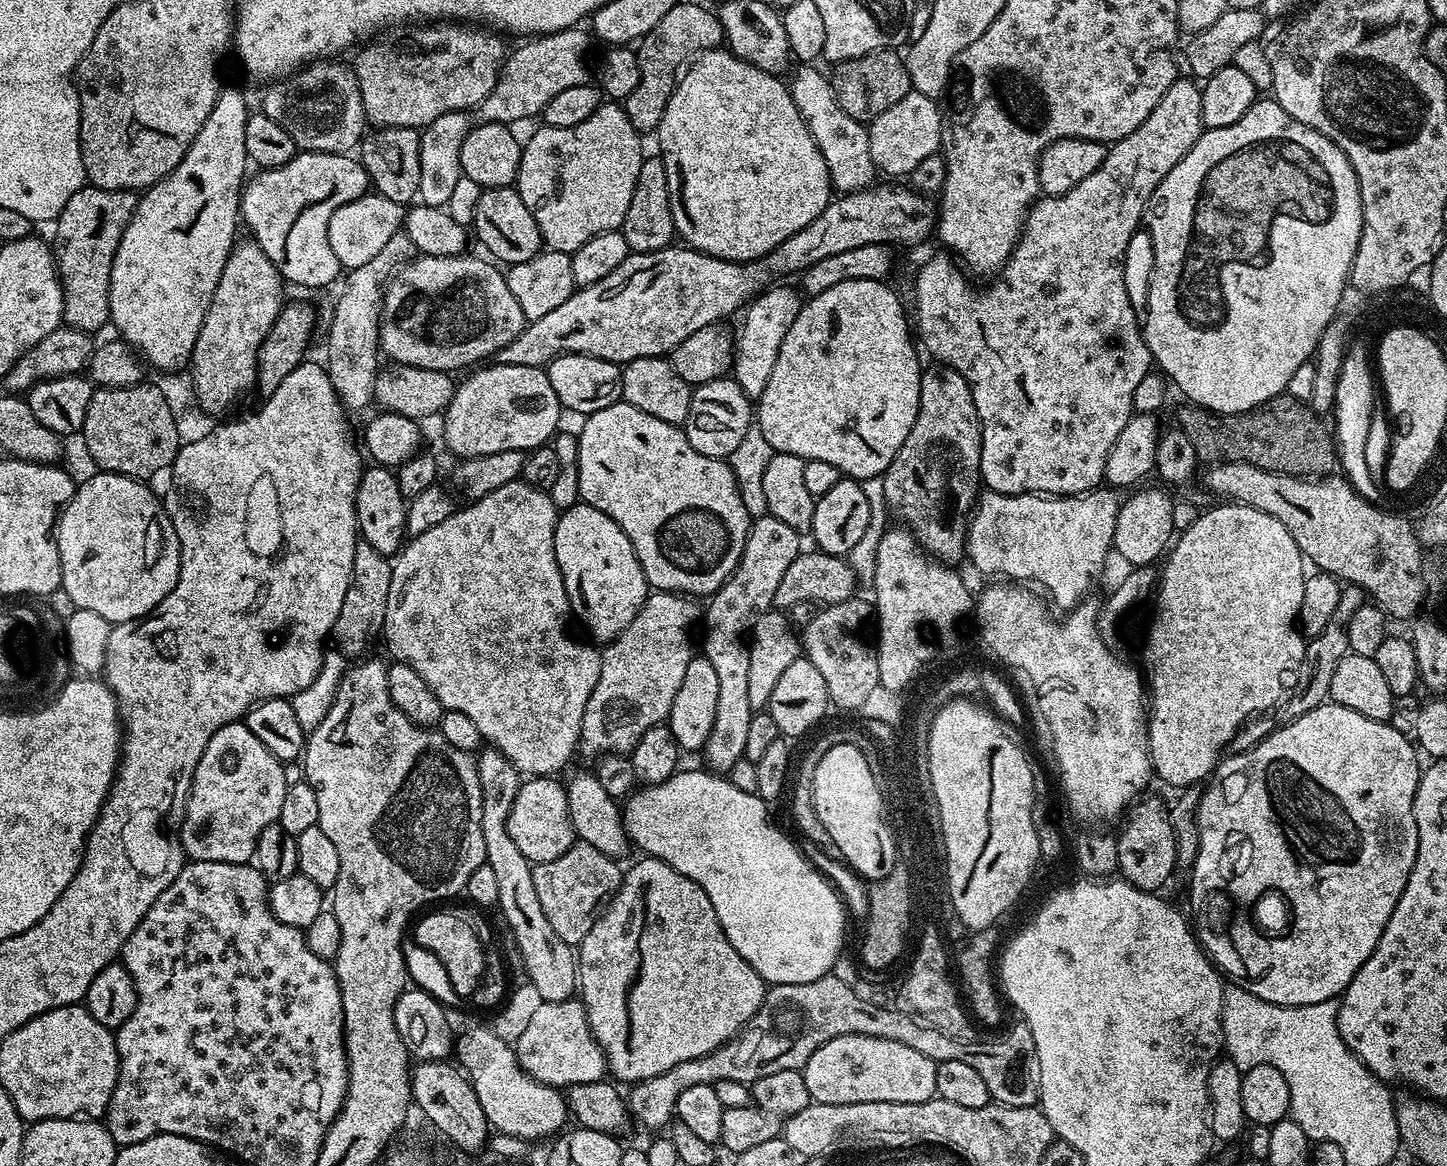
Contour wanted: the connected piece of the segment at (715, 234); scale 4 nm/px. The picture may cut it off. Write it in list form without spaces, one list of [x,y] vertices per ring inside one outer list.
[[[723,47],[701,52],[677,79],[658,129],[658,152],[666,166],[676,234],[687,247],[723,260],[757,260],[810,226],[833,199],[826,158],[794,106],[789,85],[780,80],[779,75],[758,70]]]

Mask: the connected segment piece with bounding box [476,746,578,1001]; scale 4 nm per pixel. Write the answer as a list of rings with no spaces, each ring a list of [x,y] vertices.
[[[491,746],[485,747],[476,756],[476,769],[478,782],[482,786],[482,838],[486,838],[486,862],[498,877],[498,912],[504,915],[520,947],[520,960],[528,971],[528,980],[533,990],[540,995],[539,999],[573,999],[578,988],[577,953],[573,945],[562,942],[562,938],[554,934],[550,922],[546,922],[546,914],[542,914],[542,906],[538,902],[538,893],[534,891],[532,865],[522,850],[514,846],[514,838],[510,838],[510,806],[514,806],[514,798],[518,798],[522,774],[498,749]]]

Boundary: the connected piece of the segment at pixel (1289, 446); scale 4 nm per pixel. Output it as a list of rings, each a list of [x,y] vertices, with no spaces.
[[[1281,394],[1238,414],[1211,412],[1208,408],[1201,408],[1200,405],[1191,402],[1183,406],[1185,408],[1180,412],[1178,427],[1186,434],[1186,438],[1190,438],[1197,461],[1208,460],[1209,465],[1246,462],[1262,470],[1305,478],[1323,478],[1337,471],[1337,443],[1333,433],[1324,429],[1325,421],[1303,400],[1295,400],[1293,396]]]

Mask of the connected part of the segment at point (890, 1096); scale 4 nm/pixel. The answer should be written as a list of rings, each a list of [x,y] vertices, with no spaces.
[[[846,1034],[818,1046],[802,1069],[809,1097],[817,1104],[850,1102],[926,1102],[936,1096],[937,1061],[890,1042],[862,1034]]]

